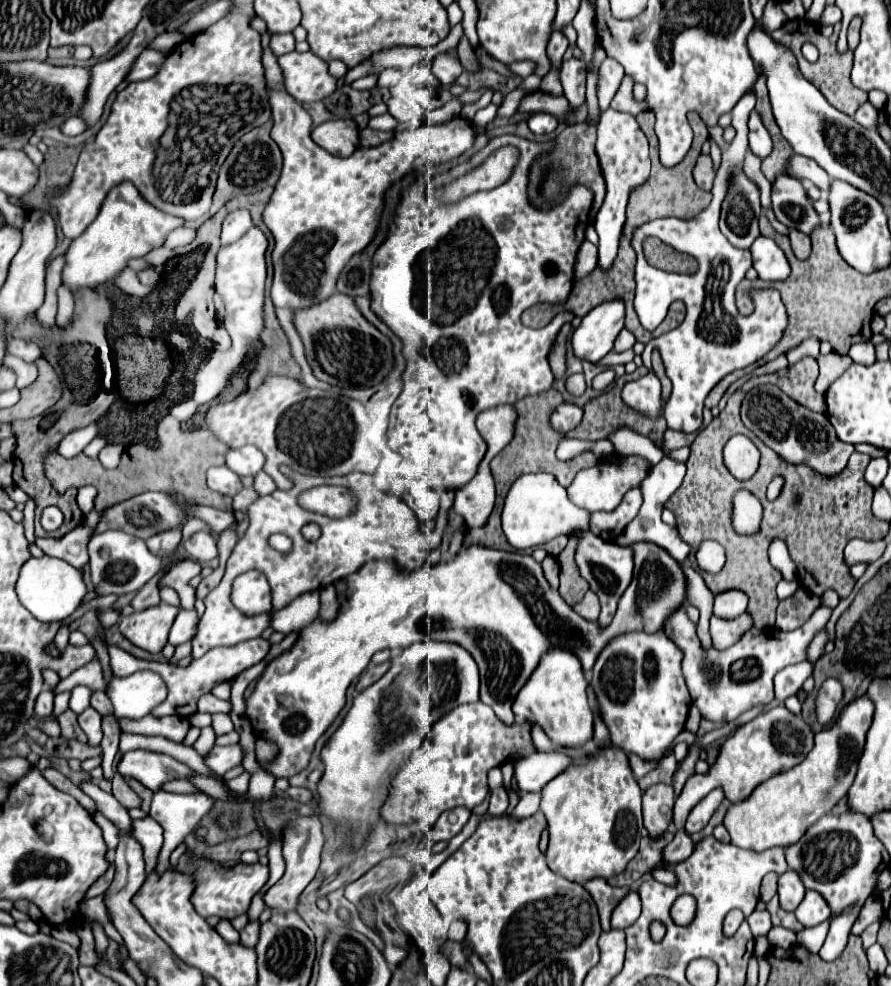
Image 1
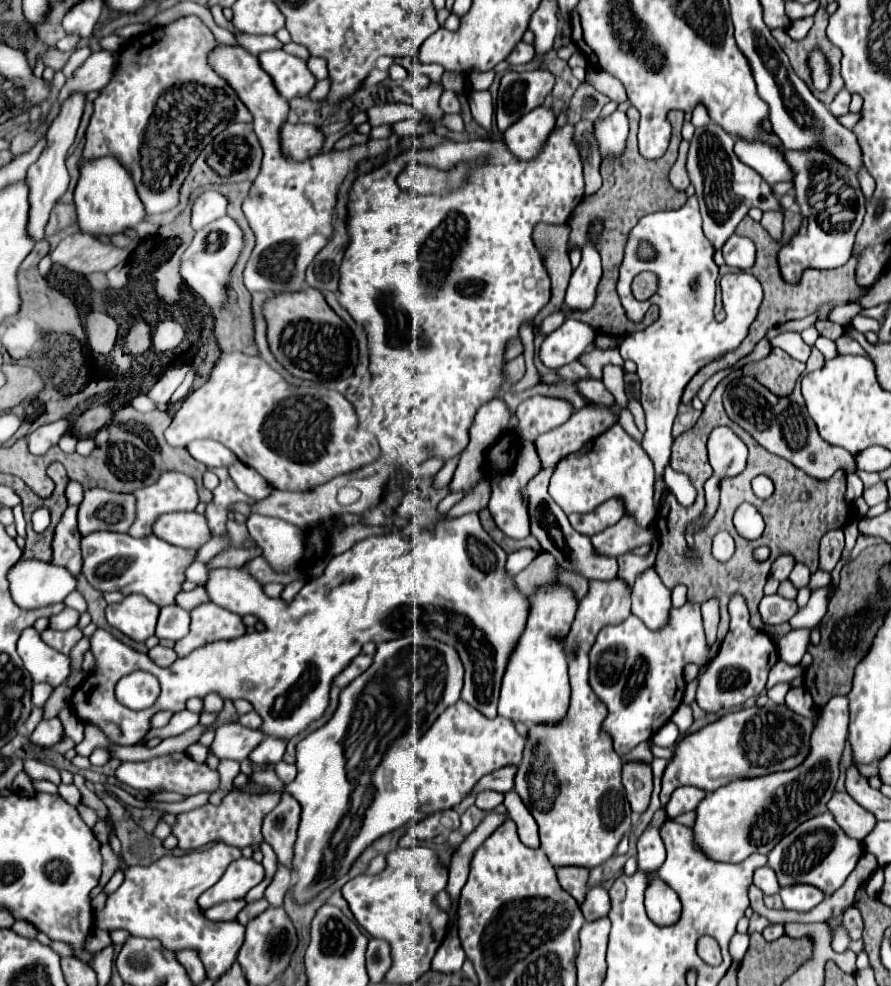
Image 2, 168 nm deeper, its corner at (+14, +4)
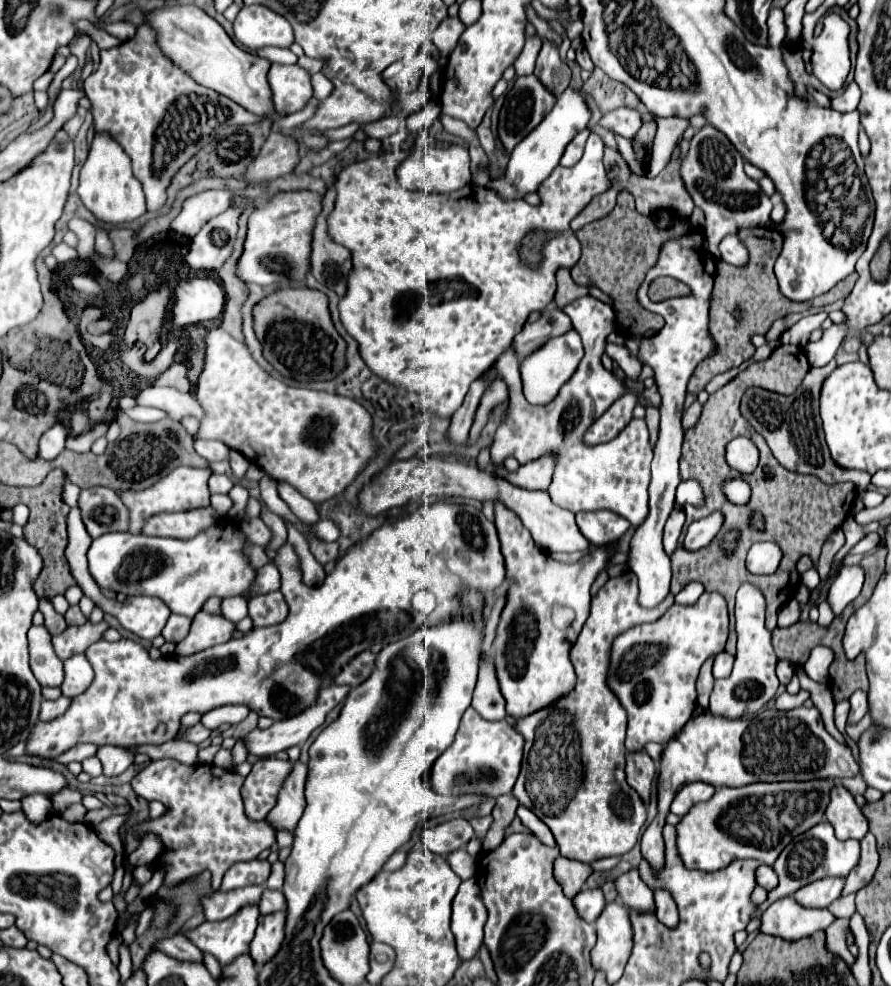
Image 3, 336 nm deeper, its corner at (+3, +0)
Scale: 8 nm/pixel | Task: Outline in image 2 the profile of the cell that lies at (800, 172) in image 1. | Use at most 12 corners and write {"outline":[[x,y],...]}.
{"outline":[[736,137],[734,153],[770,185],[794,179],[780,147]]}

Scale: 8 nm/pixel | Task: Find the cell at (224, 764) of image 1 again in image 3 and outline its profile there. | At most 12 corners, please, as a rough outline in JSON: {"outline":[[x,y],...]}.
{"outline":[[349,685],[321,689],[315,705],[297,717],[253,729],[249,753],[271,757],[305,743],[327,713],[347,697]]}

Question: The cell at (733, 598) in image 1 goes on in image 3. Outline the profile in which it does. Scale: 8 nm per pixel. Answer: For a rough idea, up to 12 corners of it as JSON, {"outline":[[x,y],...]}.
{"outline":[[713,657],[701,667],[697,679],[697,703],[709,707],[709,695],[715,683],[711,667]]}

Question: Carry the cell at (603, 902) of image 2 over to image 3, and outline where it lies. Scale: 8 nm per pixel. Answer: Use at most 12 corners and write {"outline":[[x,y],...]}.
{"outline":[[581,889],[571,901],[593,923],[607,905],[601,889]]}

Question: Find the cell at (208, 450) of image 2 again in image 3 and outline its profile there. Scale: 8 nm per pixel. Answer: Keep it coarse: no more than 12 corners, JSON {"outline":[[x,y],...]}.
{"outline":[[195,439],[195,451],[207,461],[223,461],[229,447],[221,441]]}

